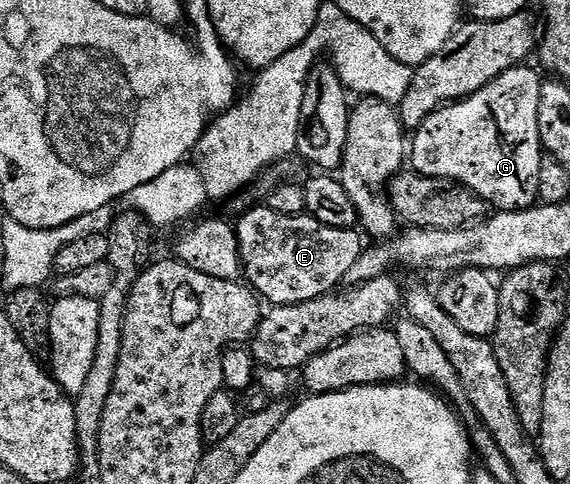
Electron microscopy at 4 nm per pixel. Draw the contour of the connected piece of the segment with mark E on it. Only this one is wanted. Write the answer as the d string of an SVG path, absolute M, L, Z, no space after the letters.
M269 206L254 208L251 212L244 213L236 220L236 227L238 258L242 262L242 272L247 276L245 279L263 301L271 300L269 303L274 306L308 302L335 291L345 281L348 270L356 266L356 258L360 251L359 233L355 229L324 226L309 214L301 216L276 214Z

